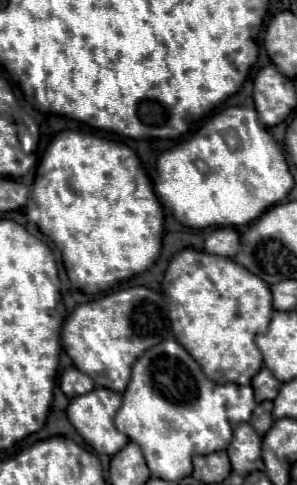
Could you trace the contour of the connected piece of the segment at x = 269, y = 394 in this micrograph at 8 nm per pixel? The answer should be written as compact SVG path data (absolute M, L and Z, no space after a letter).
M265 368L259 370L259 374L251 380L251 386L255 390L255 400L263 402L263 400L275 400L281 382L277 382L277 378L273 378L273 374Z

